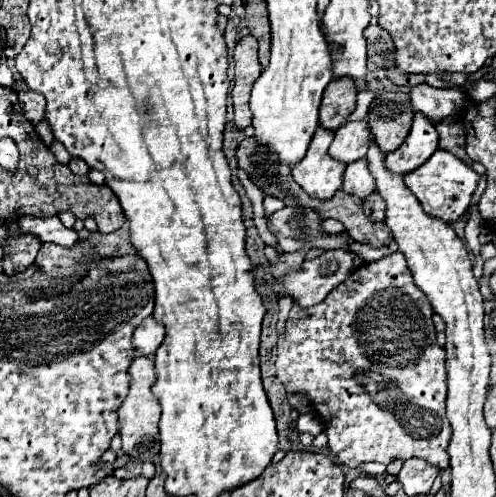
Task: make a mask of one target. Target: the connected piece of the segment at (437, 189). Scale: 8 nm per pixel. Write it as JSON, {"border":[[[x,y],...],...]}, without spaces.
{"border":[[[436,149],[432,157],[424,165],[420,165],[420,169],[414,169],[412,173],[404,175],[404,183],[418,197],[420,205],[428,215],[452,223],[460,219],[460,215],[464,215],[464,211],[468,209],[470,197],[478,185],[478,173],[472,167],[464,165],[456,155],[444,149]]]}

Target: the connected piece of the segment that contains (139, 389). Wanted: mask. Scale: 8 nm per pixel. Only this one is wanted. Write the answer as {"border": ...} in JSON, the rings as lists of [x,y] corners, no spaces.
{"border":[[[136,357],[128,369],[130,375],[130,391],[124,403],[118,409],[118,425],[120,425],[120,439],[122,451],[132,459],[152,459],[160,451],[160,437],[158,437],[158,419],[160,419],[160,405],[158,399],[150,393],[154,383],[154,359],[152,357]]]}

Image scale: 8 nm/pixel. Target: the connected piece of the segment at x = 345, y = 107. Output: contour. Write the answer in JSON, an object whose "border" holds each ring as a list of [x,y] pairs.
{"border":[[[338,77],[334,79],[322,97],[320,105],[320,127],[328,131],[336,131],[340,125],[344,125],[350,117],[350,113],[356,107],[356,85],[350,77]]]}

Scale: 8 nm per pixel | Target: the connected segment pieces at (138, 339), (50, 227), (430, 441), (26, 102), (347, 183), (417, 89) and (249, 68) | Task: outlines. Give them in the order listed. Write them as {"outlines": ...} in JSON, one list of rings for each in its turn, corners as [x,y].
{"outlines":[[[[146,317],[132,335],[132,345],[140,355],[154,355],[164,341],[164,327],[152,317]]],[[[26,215],[26,217],[18,219],[18,227],[22,233],[30,233],[30,235],[38,237],[40,241],[52,241],[62,247],[72,247],[78,241],[78,233],[74,229],[64,227],[58,217],[38,219],[38,217]]],[[[392,253],[380,261],[370,261],[362,267],[358,267],[344,283],[340,283],[336,289],[332,289],[328,293],[328,297],[318,303],[312,305],[308,309],[302,309],[300,305],[292,305],[290,309],[290,317],[286,319],[286,327],[284,333],[278,335],[278,359],[276,359],[276,377],[284,383],[288,397],[290,395],[306,395],[314,409],[320,413],[320,417],[324,419],[324,431],[328,438],[328,451],[332,457],[336,457],[338,463],[350,468],[357,468],[358,465],[367,462],[379,462],[388,465],[396,459],[406,461],[410,457],[420,457],[424,461],[428,461],[430,465],[438,467],[438,469],[446,469],[448,467],[448,441],[450,441],[450,423],[446,419],[444,407],[446,407],[446,369],[444,369],[444,349],[436,343],[436,329],[432,323],[432,305],[428,301],[428,297],[414,285],[412,281],[412,273],[406,265],[404,255]]],[[[22,79],[16,81],[14,85],[18,97],[20,97],[20,103],[22,103],[22,109],[24,109],[24,115],[32,121],[32,123],[38,123],[42,117],[44,117],[44,111],[46,111],[46,101],[44,101],[44,95],[42,93],[36,93],[32,89],[26,87],[26,83]]],[[[360,159],[360,161],[354,161],[346,167],[344,171],[344,183],[342,183],[342,189],[346,193],[352,193],[360,199],[368,197],[372,191],[374,191],[374,179],[366,167],[366,159]]],[[[420,83],[420,85],[410,87],[412,107],[416,111],[424,113],[434,123],[456,113],[462,107],[464,97],[466,95],[458,87],[456,89],[436,89],[428,83]]],[[[252,35],[240,39],[232,59],[234,59],[234,87],[232,87],[234,123],[238,129],[244,129],[252,121],[252,113],[248,109],[250,89],[262,71],[262,65],[258,61],[258,41]]]]}

